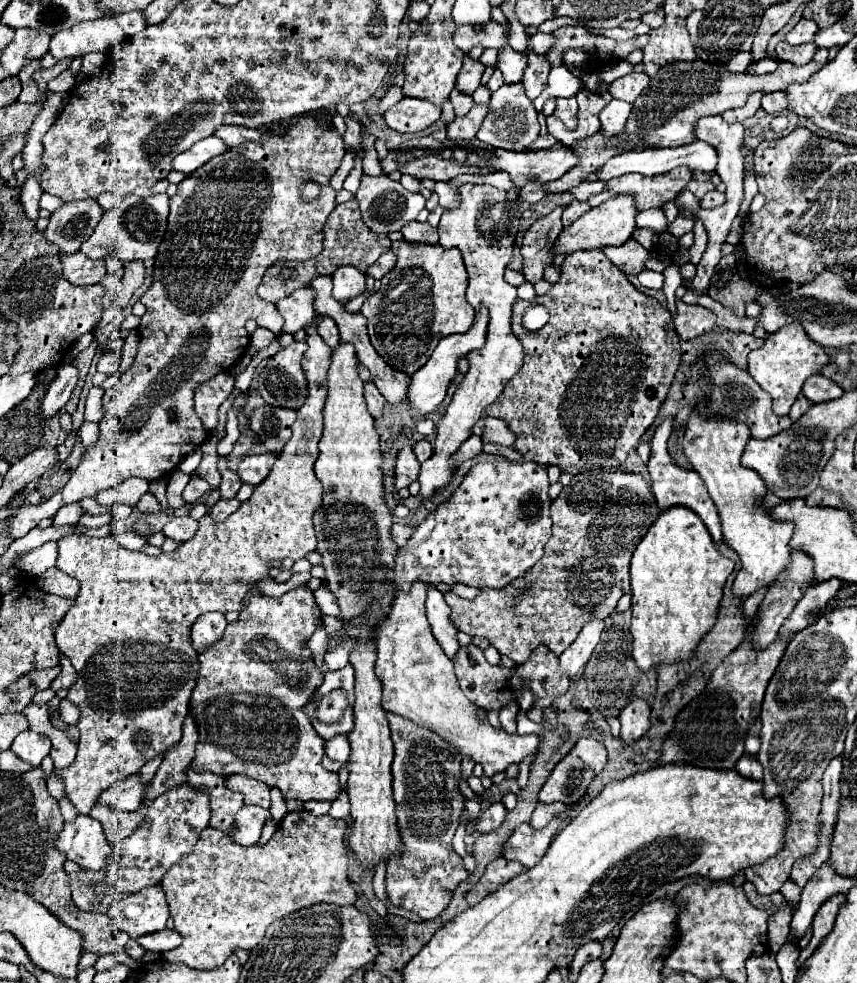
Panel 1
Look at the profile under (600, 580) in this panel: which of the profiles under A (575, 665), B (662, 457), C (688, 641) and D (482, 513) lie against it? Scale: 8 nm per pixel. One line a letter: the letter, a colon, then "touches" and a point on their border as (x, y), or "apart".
A: touches (578, 633)
B: touches (655, 498)
C: touches (636, 547)
D: touches (551, 532)

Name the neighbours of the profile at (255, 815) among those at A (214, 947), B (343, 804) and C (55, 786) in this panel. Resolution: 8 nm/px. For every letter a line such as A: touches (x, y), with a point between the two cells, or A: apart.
A: touches (238, 844)
B: apart
C: apart

